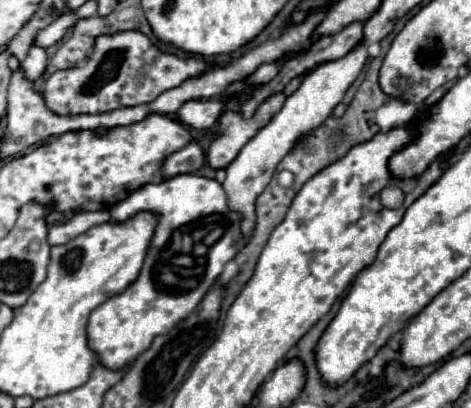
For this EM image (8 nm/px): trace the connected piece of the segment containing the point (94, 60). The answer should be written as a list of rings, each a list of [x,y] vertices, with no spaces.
[[[119,32],[99,36],[95,52],[85,66],[53,72],[43,88],[45,104],[61,114],[101,114],[125,106],[139,106],[153,102],[159,94],[179,86],[187,78],[199,76],[207,70],[207,64],[197,58],[179,58],[175,54],[163,54],[141,32]]]

